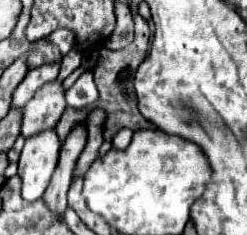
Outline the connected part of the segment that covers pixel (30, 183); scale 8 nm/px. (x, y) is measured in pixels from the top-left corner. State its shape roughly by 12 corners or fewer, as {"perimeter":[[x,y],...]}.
{"perimeter":[[55,131],[25,141],[19,157],[21,195],[39,201],[59,163]]}

